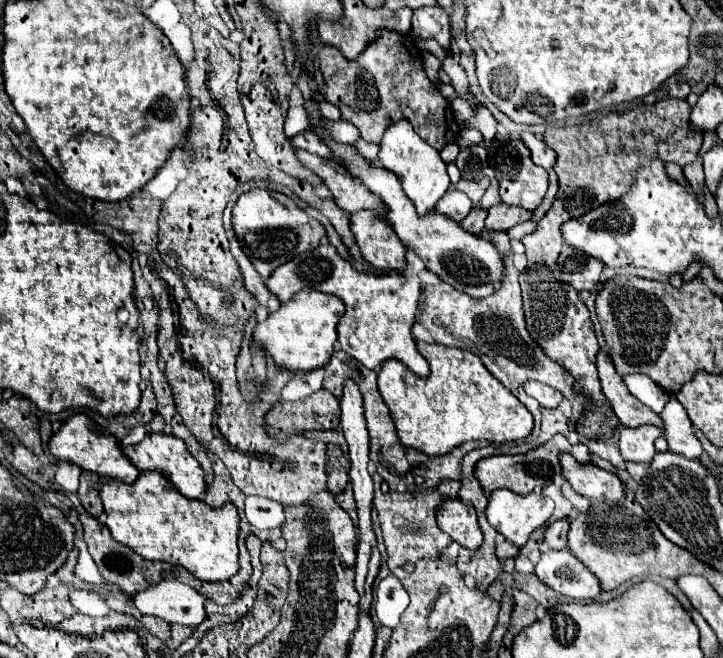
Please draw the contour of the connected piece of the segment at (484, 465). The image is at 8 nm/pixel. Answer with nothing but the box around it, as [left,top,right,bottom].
[475,435,589,495]

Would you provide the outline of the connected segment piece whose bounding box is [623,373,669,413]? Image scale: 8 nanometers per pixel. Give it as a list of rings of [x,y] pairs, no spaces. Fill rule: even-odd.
[[[641,373],[639,375],[625,375],[623,381],[625,381],[627,389],[631,391],[631,395],[637,397],[649,409],[653,409],[655,413],[661,413],[661,409],[669,401],[669,393]]]

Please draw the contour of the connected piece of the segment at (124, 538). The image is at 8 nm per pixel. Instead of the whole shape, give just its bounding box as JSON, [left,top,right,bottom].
[99,471,239,581]

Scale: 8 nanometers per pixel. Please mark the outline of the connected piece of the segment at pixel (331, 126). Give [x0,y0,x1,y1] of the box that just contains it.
[323,119,359,145]

